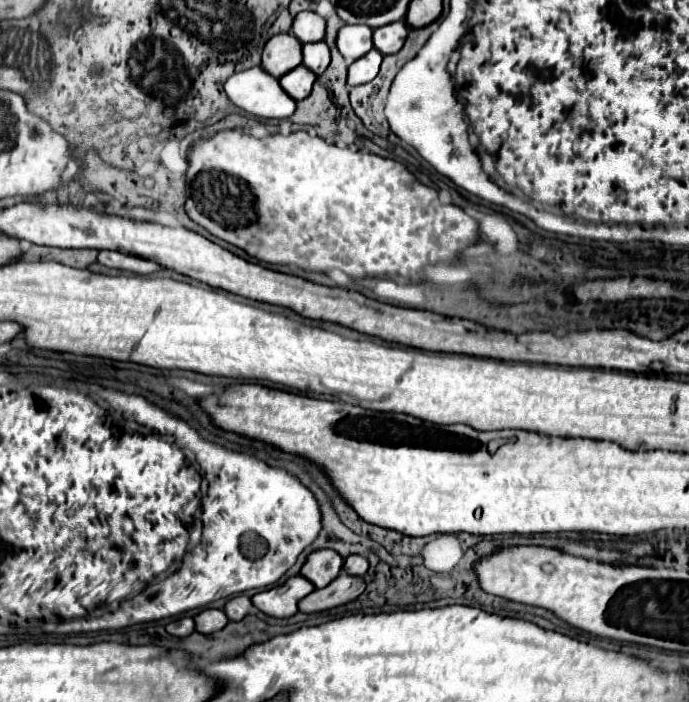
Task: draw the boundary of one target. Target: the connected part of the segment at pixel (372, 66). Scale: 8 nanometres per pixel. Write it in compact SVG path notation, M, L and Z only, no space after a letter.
M376 49L368 51L364 57L360 57L358 61L354 61L348 67L348 85L354 87L354 85L362 85L362 83L372 81L378 75L380 63L382 63L382 55Z

